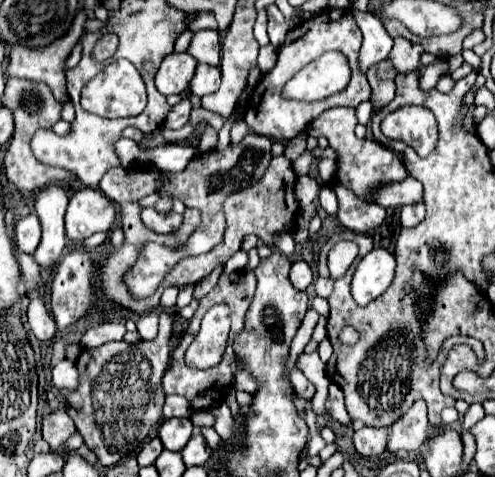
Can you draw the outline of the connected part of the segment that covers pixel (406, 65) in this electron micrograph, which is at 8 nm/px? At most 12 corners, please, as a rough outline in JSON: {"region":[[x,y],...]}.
{"region":[[395,38],[389,60],[401,74],[421,70],[419,44]]}

